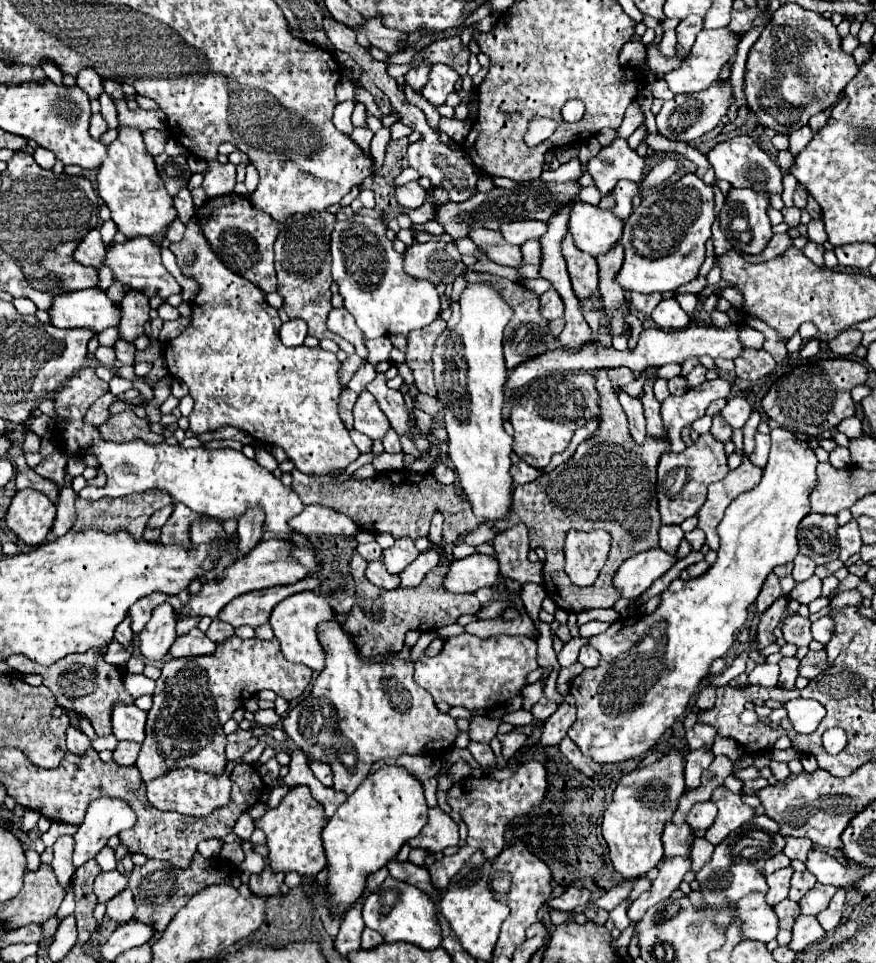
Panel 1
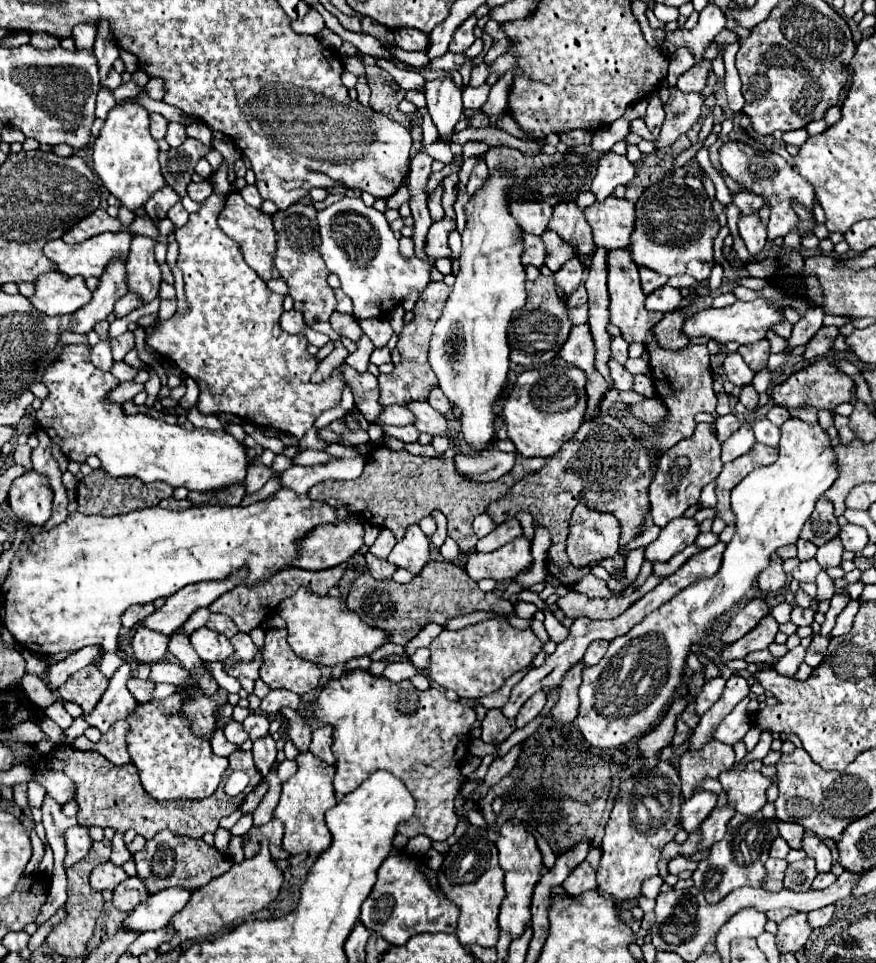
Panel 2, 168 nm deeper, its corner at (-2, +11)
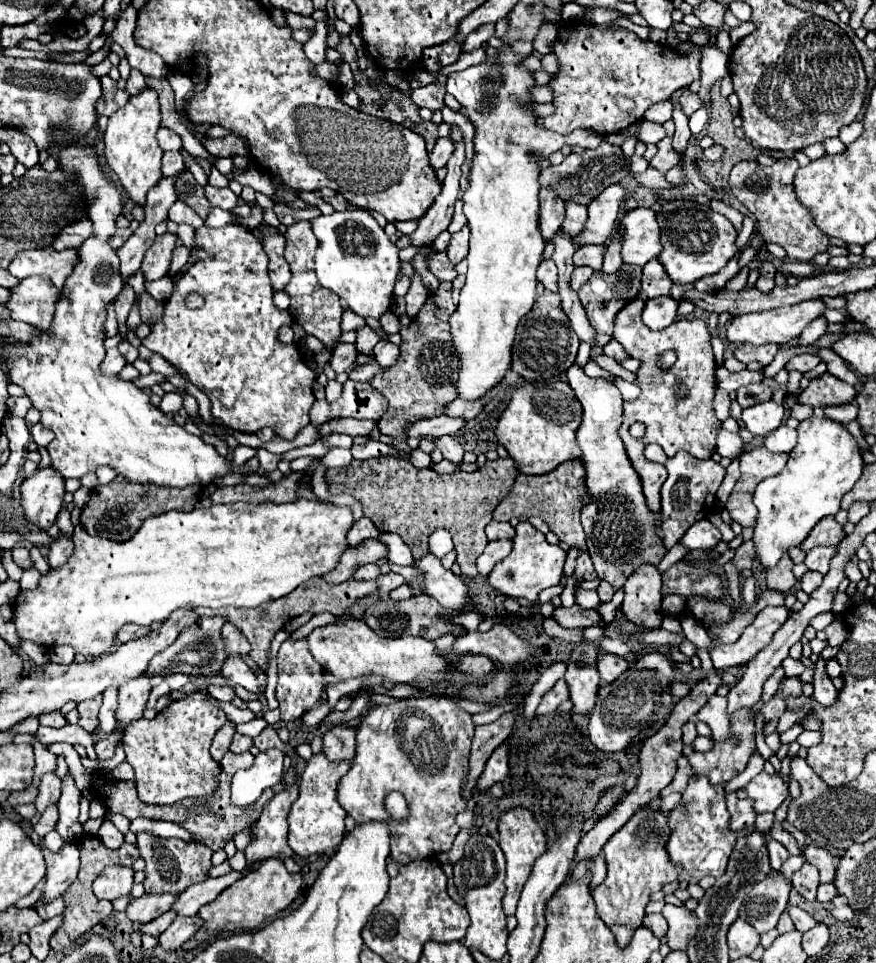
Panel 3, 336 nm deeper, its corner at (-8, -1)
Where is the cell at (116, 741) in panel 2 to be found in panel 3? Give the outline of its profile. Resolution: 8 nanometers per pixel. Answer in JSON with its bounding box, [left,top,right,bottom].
[111,761,135,781]

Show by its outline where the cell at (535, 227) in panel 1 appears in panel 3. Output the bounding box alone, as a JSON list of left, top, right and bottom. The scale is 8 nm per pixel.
[539,189,565,241]

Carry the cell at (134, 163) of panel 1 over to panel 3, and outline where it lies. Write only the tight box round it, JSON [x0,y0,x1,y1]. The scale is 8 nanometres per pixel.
[105,89,163,207]

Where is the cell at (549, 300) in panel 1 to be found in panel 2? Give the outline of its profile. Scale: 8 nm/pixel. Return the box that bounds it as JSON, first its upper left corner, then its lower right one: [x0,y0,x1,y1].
[555,257,585,295]

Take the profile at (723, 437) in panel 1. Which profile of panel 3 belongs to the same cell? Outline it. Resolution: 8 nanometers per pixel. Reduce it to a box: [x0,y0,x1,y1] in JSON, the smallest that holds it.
[715,389,731,421]

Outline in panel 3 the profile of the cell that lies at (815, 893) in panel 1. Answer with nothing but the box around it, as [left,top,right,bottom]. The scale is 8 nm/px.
[817,883,837,903]

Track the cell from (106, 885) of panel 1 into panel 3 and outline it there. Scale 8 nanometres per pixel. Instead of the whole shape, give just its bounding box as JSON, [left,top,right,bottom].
[93,867,133,899]

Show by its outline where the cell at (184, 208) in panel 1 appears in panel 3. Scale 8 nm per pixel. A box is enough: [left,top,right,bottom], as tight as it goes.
[205,185,237,211]

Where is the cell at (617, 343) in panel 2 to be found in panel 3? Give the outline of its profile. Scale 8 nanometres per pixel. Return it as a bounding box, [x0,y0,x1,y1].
[603,339,629,361]

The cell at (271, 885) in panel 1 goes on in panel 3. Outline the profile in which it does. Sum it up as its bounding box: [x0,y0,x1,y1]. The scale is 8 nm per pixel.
[244,785,297,867]

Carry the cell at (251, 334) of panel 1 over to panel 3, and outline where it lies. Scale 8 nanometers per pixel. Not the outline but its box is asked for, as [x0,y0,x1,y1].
[141,221,315,439]

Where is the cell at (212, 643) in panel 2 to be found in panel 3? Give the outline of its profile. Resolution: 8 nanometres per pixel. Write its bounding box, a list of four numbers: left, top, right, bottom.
[219,655,265,693]

